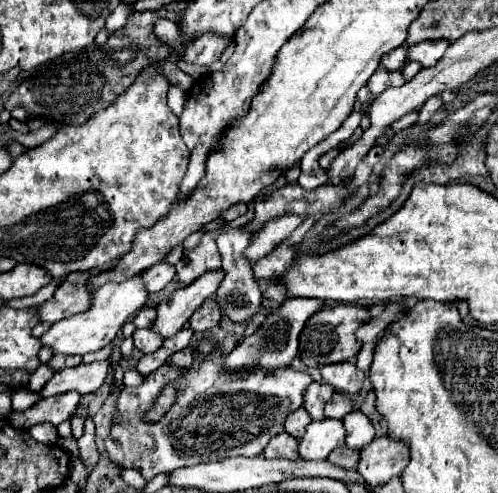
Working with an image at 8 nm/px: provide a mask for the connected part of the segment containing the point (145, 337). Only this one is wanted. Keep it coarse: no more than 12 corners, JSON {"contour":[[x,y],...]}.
{"contour":[[136,329],[136,349],[154,353],[164,341],[150,329]]}

